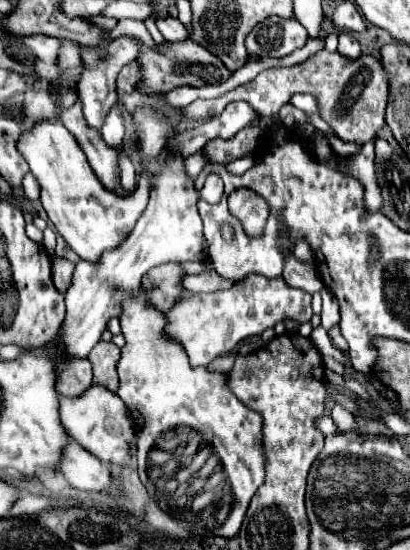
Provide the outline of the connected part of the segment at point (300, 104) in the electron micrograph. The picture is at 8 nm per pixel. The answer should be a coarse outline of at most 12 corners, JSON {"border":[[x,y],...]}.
{"border":[[293,94],[291,104],[307,116],[319,116],[313,94]]}

